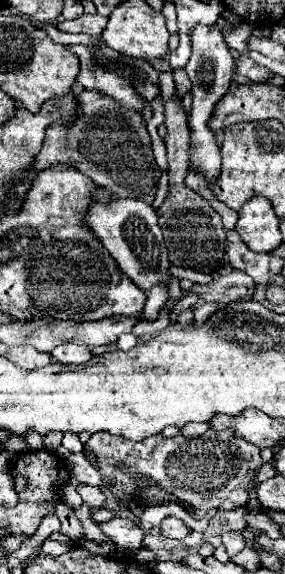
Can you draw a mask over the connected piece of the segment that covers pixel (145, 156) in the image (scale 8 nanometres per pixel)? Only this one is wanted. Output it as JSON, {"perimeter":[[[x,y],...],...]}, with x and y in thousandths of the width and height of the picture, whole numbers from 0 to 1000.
{"perimeter":[[[337,159],[274,162],[274,207],[239,225],[225,218],[182,218],[161,228],[147,263],[126,274],[126,298],[168,294],[189,284],[260,287],[309,305],[337,322],[393,333],[407,343],[491,347],[519,357],[540,350],[540,329],[554,329],[561,291],[533,270],[526,235],[512,214],[484,193],[435,190],[393,169]]]}

